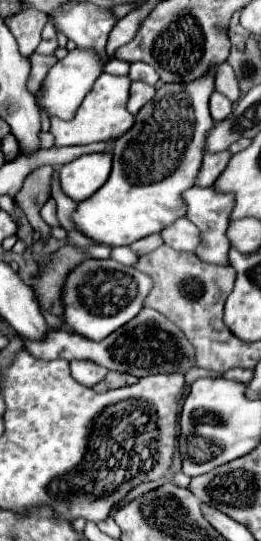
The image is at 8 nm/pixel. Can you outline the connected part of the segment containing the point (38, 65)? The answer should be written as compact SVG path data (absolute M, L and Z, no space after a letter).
M39 53L31 55L31 93L39 91L43 77L55 63L57 63L55 55L39 55Z

